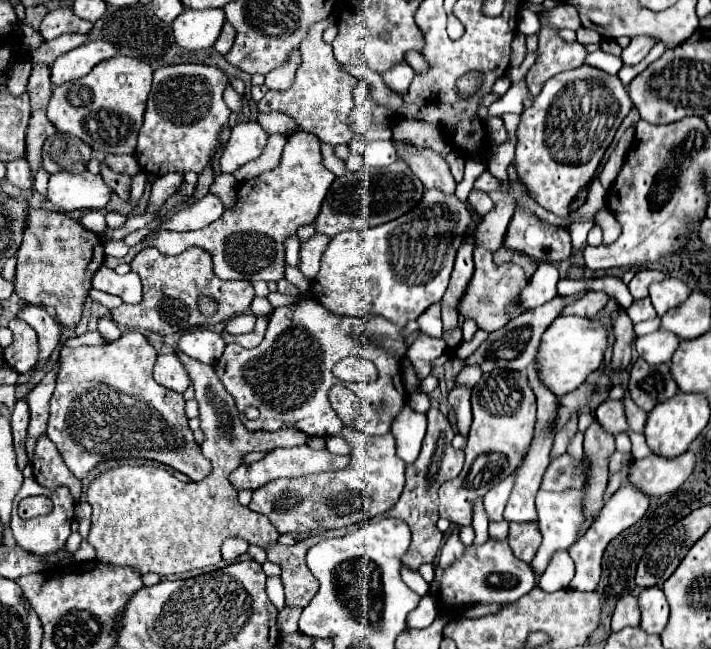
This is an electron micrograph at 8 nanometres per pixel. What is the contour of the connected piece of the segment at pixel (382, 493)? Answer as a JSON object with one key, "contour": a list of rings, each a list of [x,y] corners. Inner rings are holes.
{"contour":[[[347,425],[341,435],[353,447],[351,463],[345,469],[265,483],[253,491],[249,509],[265,515],[281,535],[321,533],[355,525],[389,511],[405,487],[405,463],[395,453],[393,435],[367,437],[365,433],[355,431],[351,425]]]}

